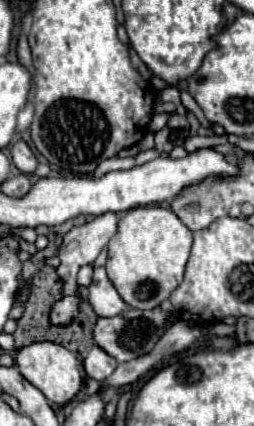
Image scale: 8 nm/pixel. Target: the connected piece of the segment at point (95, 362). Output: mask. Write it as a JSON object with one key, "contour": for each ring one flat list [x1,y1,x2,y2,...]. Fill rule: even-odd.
{"contour":[[94,345,84,359,86,375,96,381,104,381,106,377,110,377,110,373,116,369,116,365,118,363,114,361,114,357,110,357,104,349,98,349,98,345]]}

